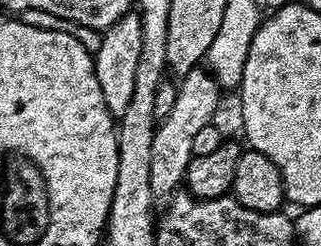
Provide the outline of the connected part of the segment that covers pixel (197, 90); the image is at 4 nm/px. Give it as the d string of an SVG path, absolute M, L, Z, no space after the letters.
M197 67L184 75L178 83L177 99L170 115L156 126L150 158L150 187L157 199L171 198L181 188L184 173L192 162L194 139L202 127L213 124L216 108L220 105L222 90L215 76L207 68Z

